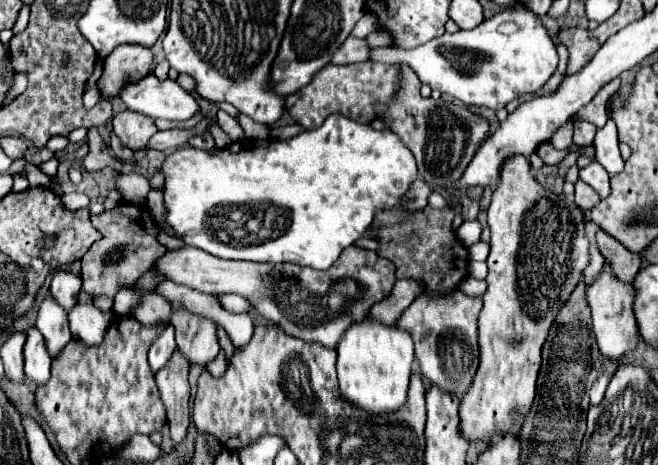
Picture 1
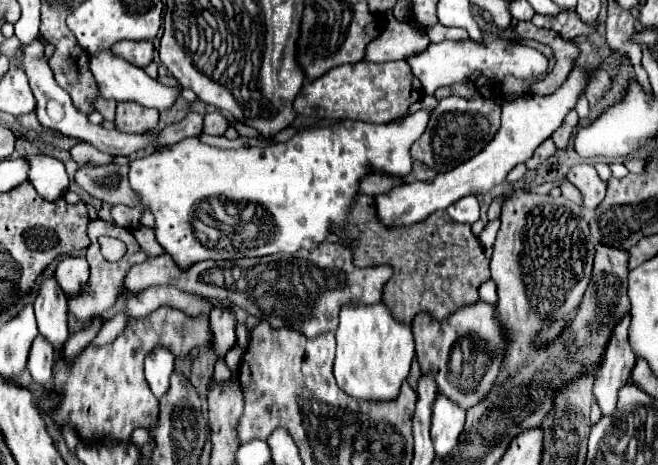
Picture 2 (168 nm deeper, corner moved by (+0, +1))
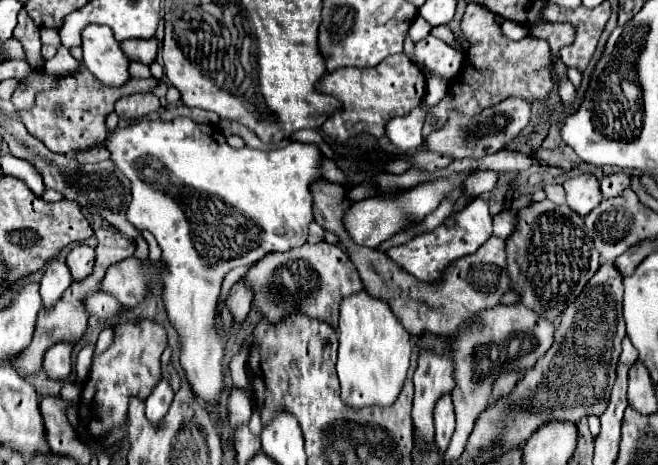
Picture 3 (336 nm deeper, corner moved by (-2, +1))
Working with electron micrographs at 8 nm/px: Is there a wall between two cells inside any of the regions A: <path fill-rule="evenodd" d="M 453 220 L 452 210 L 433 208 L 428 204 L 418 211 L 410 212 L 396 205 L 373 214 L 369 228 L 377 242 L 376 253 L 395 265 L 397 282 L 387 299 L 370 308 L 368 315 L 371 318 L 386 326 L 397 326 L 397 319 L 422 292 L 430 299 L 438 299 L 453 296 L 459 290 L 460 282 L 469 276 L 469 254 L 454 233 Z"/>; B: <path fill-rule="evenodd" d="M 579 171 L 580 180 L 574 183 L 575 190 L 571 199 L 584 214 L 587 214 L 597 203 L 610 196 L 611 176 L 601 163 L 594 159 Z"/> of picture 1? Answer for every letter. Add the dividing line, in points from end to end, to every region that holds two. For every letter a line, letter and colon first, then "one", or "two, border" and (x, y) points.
A: two, border (397, 280), (408, 277), (414, 278), (425, 291)
B: two, border (580, 180), (586, 183), (600, 200)

